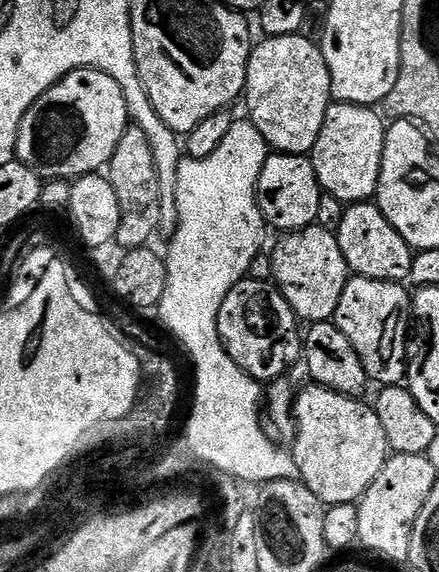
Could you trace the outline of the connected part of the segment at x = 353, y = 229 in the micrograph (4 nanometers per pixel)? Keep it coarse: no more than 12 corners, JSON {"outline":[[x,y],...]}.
{"outline":[[375,203],[338,228],[359,276],[404,283],[414,250]]}

